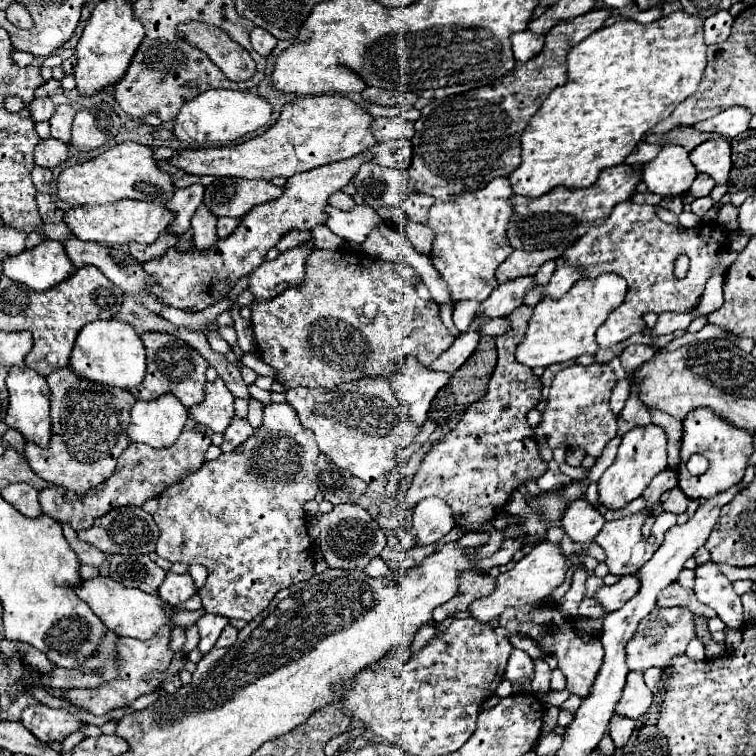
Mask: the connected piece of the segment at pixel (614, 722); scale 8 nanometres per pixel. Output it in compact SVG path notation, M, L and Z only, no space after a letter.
M615 714L611 718L611 722L609 722L609 736L613 738L617 748L621 748L629 740L633 728L635 728L635 720L631 720L631 718L625 718L621 714Z

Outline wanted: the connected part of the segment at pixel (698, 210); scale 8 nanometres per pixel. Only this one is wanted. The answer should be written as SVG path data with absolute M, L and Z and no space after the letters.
M707 196L707 198L697 198L697 200L691 204L691 212L697 214L699 218L703 218L711 206L713 206L713 200L711 200L709 196Z

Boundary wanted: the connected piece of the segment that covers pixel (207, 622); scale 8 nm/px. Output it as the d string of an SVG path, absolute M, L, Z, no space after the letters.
M205 614L205 616L197 622L197 626L199 626L199 636L201 636L201 640L199 640L199 650L201 650L201 654L207 654L207 652L215 646L221 630L223 630L227 624L229 624L229 618L221 618L219 614Z

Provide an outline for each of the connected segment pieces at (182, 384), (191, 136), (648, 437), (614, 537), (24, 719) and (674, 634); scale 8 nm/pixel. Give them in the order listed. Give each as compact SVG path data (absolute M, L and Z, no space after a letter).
M143 332L141 340L147 352L147 376L137 388L131 390L131 394L139 400L155 400L161 394L171 392L181 402L185 402L187 408L201 404L205 398L205 370L209 366L205 358L195 348L191 348L187 342L181 342L181 338L173 334Z
M207 90L197 98L185 102L175 116L173 134L181 142L213 142L213 144L229 144L241 136L247 136L259 128L263 128L271 118L271 106L259 96L251 92L233 92L233 90Z
M653 424L629 430L627 434L623 434L615 462L605 470L605 474L597 482L599 502L609 510L621 510L625 504L639 498L653 480L653 476L657 476L665 468L667 468L667 434Z
M633 514L623 520L605 522L605 528L595 538L595 542L605 550L607 554L607 568L615 576L627 576L635 574L649 558L655 554L659 546L647 542L641 534L641 526L649 516L645 514Z
M45 704L27 706L19 722L41 742L63 742L71 732L85 726L77 708L49 708Z
M655 608L647 618L641 620L635 636L627 642L627 666L635 672L645 672L651 666L665 668L671 658L685 652L687 644L695 638L695 616L687 608Z

